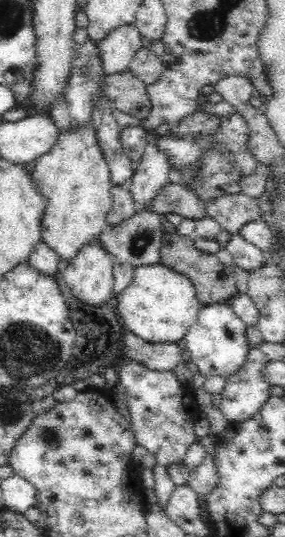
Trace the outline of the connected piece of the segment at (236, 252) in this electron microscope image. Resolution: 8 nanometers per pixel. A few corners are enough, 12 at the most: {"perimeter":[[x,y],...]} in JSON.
{"perimeter":[[232,235],[225,245],[234,268],[249,275],[266,267],[255,245]]}

